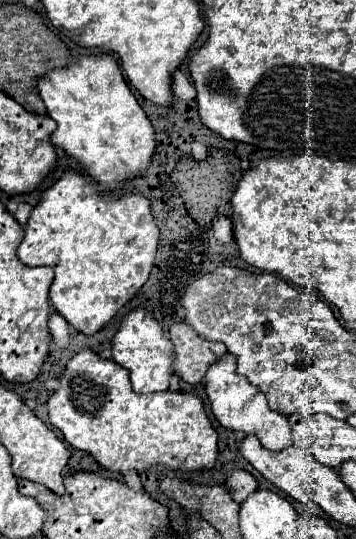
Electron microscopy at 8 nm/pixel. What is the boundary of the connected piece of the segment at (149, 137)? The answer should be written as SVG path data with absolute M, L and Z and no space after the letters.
M111 54L79 56L71 64L63 68L53 68L47 74L43 74L37 86L45 102L47 114L57 122L57 128L51 134L51 142L61 146L67 154L75 156L85 166L85 170L91 176L95 176L101 186L105 186L105 190L115 188L117 182L121 180L127 180L145 172L145 168L149 166L151 154L155 150L155 132L147 114L139 106L135 94L127 86L117 60Z

